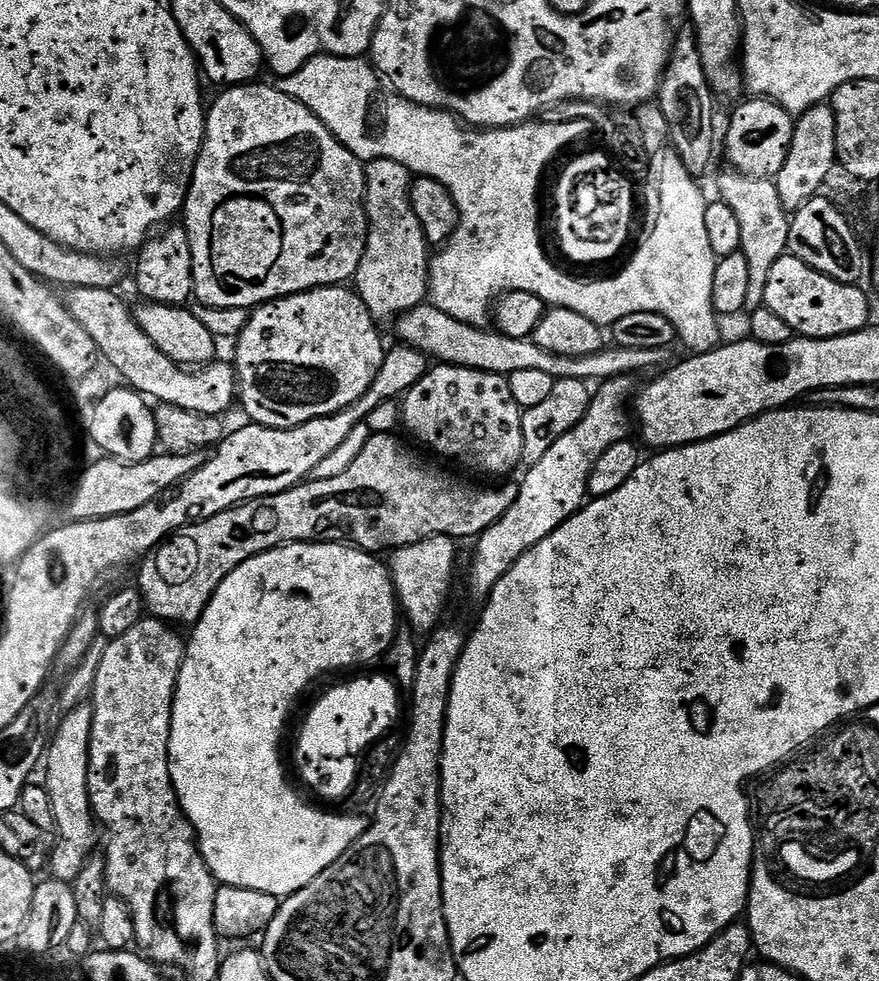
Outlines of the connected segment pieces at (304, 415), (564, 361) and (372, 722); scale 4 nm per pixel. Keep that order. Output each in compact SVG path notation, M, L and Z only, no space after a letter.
M329 286L326 288L311 288L309 292L297 292L295 296L282 296L279 300L261 304L251 313L248 324L241 330L236 345L236 360L234 367L236 370L236 382L238 385L238 404L244 407L247 419L254 424L261 424L267 428L293 428L302 426L314 418L322 418L334 414L338 410L350 407L374 382L378 370L384 361L386 344L380 341L380 332L376 329L377 321L374 319L372 311L365 306L362 298L351 287Z
M431 302L412 308L399 317L395 324L396 332L400 335L399 343L420 349L433 361L453 364L456 368L493 372L499 376L509 377L518 370L542 370L556 380L578 378L589 382L603 382L619 376L632 376L647 368L659 369L659 364L666 358L665 350L630 350L619 346L605 346L594 354L586 354L586 358L566 358L562 354L550 354L550 350L542 350L542 346L538 346L531 338L510 338L503 336L498 330L488 332L487 327L476 328L458 318L450 318L450 314L438 310Z
M368 676L328 691L310 710L298 736L296 756L300 774L318 794L336 802L357 785L355 758L379 737L388 724L399 723L399 687L387 676Z

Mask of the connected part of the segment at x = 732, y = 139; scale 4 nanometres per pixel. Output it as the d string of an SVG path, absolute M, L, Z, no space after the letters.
M748 98L745 104L737 103L732 117L728 120L728 133L723 133L722 148L735 171L750 178L776 177L778 170L786 163L786 154L790 154L790 142L794 134L796 121L793 113L786 111L781 104L763 98Z

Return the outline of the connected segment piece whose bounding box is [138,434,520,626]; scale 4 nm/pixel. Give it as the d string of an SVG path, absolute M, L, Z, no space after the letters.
M392 434L372 435L366 442L362 454L358 454L358 458L354 458L354 462L350 462L350 470L346 470L346 474L338 474L338 478L326 478L325 480L312 478L303 484L296 485L294 488L289 488L287 492L279 492L273 496L264 496L260 500L248 500L245 504L237 504L236 507L226 510L222 514L214 514L214 518L206 518L205 520L198 521L196 524L186 524L183 528L179 528L163 544L143 557L142 563L139 565L139 568L141 568L138 591L144 597L145 609L155 619L165 621L173 626L181 626L180 624L192 626L195 625L200 615L206 610L210 598L218 590L220 583L231 572L238 566L242 566L242 562L246 562L263 552L269 552L271 548L282 548L285 544L299 544L301 542L343 542L357 548L362 548L365 552L380 554L383 553L383 548L388 548L387 550L406 548L409 544L417 544L419 540L431 540L442 536L450 536L453 538L472 536L471 538L476 538L487 528L494 526L494 522L501 520L506 514L506 510L510 510L514 506L514 502L520 493L519 483L513 482L513 484L508 484L512 482L504 482L501 483L504 484L501 488L475 488L472 484L463 484L462 481L455 480L454 477L447 476L446 473L439 472L436 468L431 468L426 461L419 460L402 441L395 440L396 438Z

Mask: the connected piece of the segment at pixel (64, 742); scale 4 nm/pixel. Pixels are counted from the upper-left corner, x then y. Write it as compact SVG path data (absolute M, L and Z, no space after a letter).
M81 702L74 707L71 707L68 710L68 714L64 718L64 722L51 733L50 743L47 745L46 755L42 760L42 772L44 770L44 777L42 777L42 783L45 788L48 789L48 793L50 794L50 806L54 810L54 822L56 823L56 827L54 829L55 840L50 848L50 869L52 868L52 872L50 872L51 879L53 880L62 880L65 882L71 882L78 878L78 874L82 870L82 866L88 861L88 857L93 855L97 851L96 848L96 828L98 832L98 824L94 819L94 813L92 810L92 803L90 802L90 794L88 793L88 763L90 762L90 742L92 741L92 709L89 707L87 703Z

